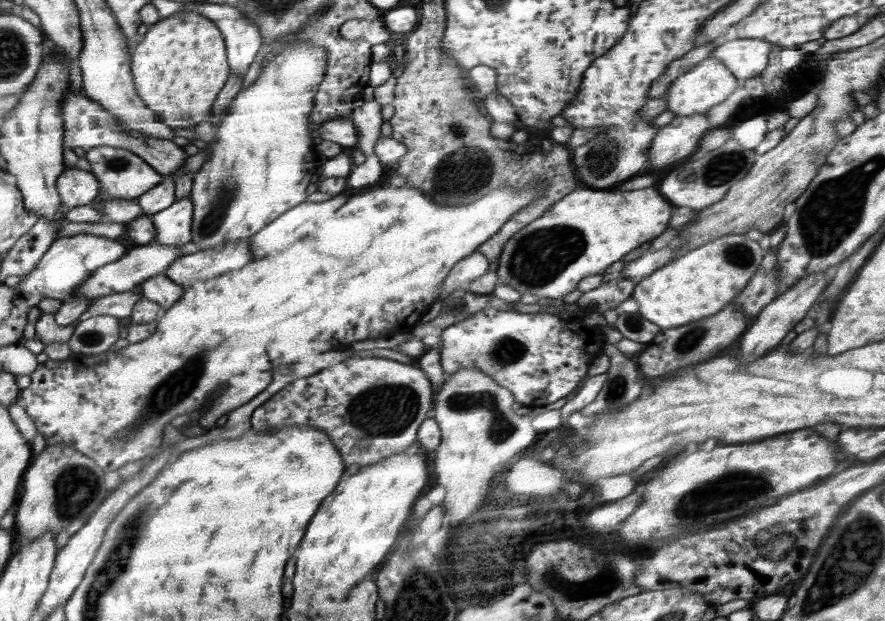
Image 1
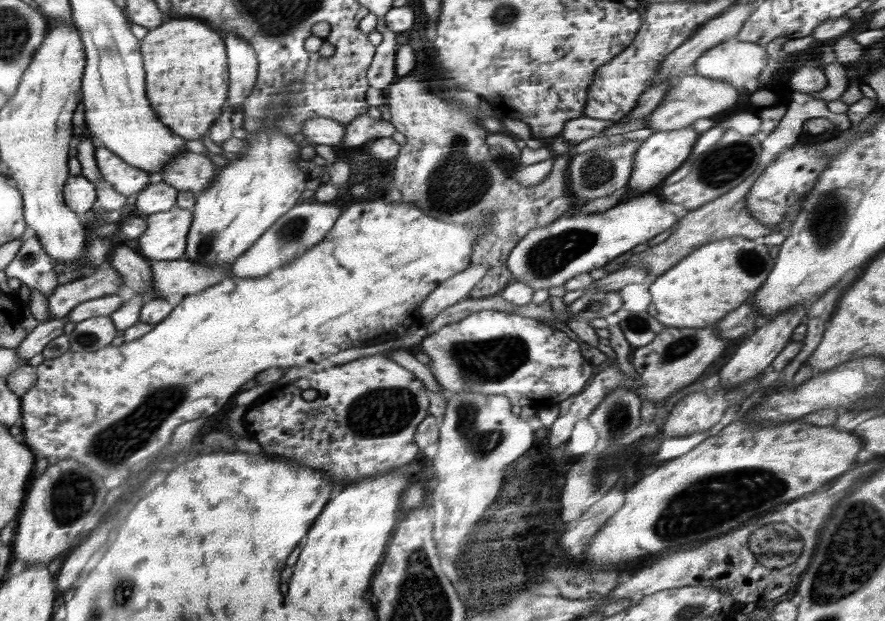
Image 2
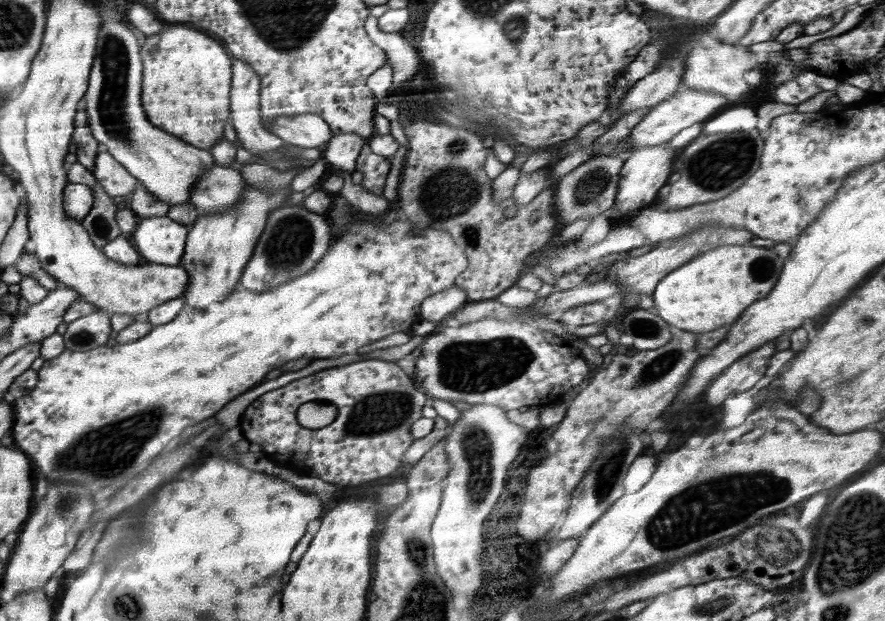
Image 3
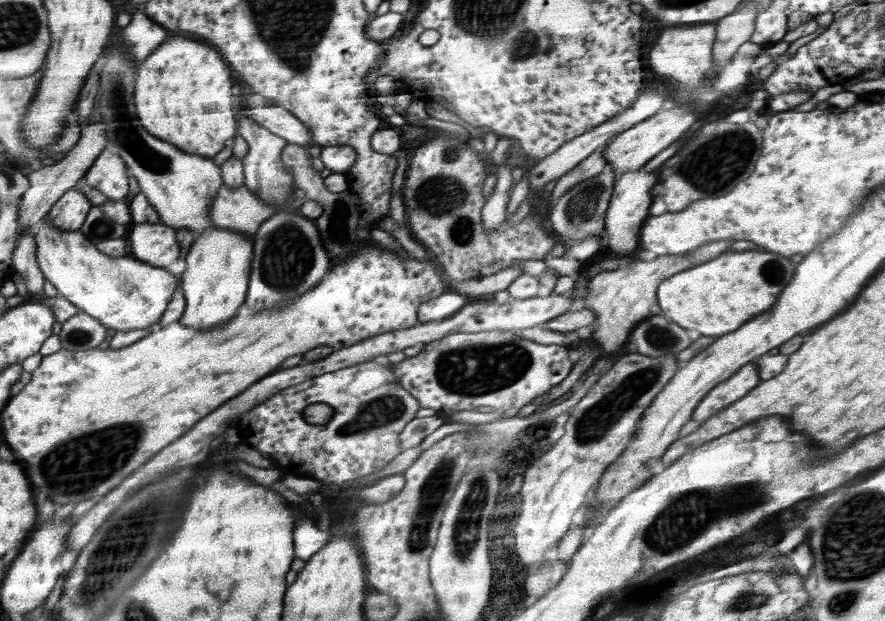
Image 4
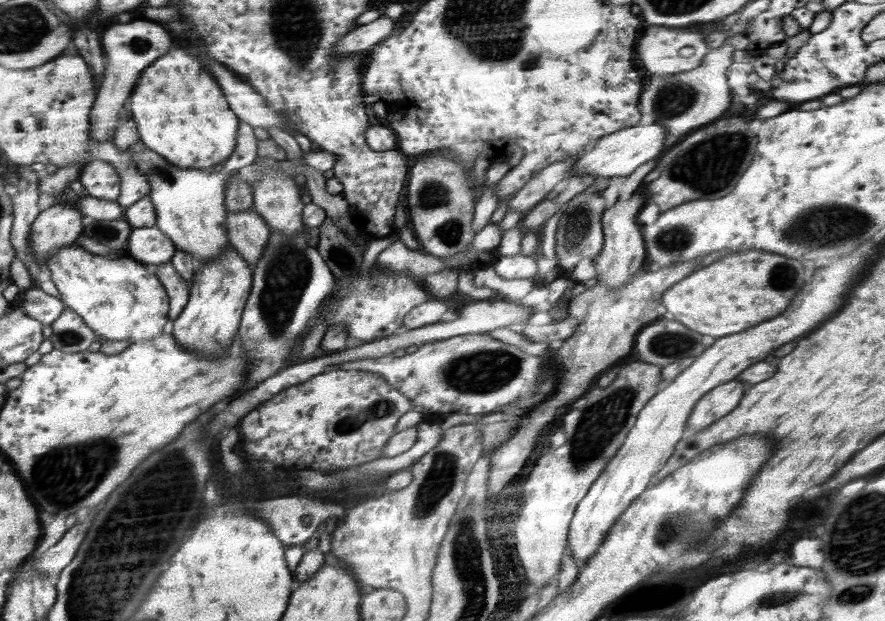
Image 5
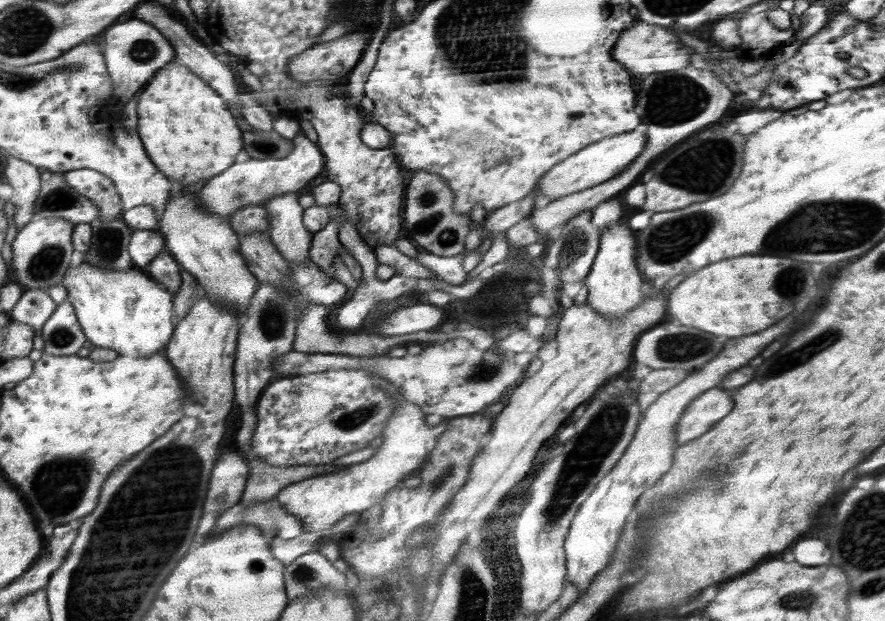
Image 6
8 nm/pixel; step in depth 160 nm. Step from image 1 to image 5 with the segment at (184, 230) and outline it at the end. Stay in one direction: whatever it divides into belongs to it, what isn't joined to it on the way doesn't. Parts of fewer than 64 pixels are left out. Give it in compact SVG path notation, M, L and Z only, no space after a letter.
M156 225L134 227L129 234L125 254L146 266L168 263L177 254L177 247Z

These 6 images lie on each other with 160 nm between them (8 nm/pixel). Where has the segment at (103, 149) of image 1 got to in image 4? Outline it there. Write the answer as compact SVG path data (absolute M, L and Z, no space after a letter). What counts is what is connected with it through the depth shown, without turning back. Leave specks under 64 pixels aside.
M102 150L93 166L86 171L84 182L100 190L109 200L125 200L129 194L127 166L121 156Z

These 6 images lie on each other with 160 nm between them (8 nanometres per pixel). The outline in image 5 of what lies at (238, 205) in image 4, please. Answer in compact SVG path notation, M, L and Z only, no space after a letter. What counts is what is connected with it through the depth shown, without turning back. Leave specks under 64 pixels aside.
M256 211L228 212L229 244L253 268L261 259L262 253L269 244L272 234L266 221Z

